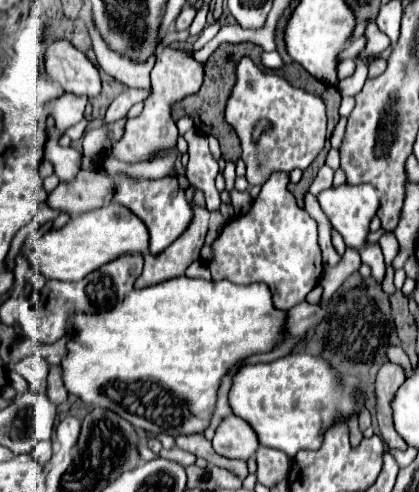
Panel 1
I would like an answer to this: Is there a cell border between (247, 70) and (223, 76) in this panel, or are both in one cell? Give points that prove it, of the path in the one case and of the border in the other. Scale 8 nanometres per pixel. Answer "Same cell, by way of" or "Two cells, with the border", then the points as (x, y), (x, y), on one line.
Two cells, with the border (235, 130), (227, 123), (224, 116), (227, 99), (235, 84), (235, 69), (244, 56), (251, 57), (254, 62)

